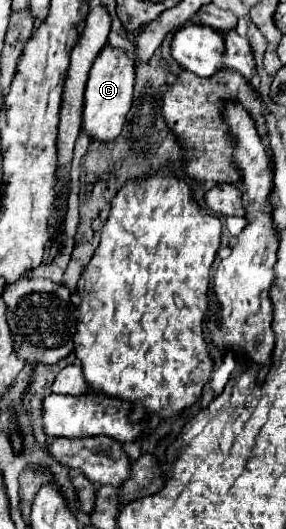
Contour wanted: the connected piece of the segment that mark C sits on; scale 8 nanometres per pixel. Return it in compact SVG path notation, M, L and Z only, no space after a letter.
M104 47L104 51L96 57L84 93L84 109L82 109L82 129L96 143L112 143L124 123L126 115L132 107L132 89L134 89L134 63L126 55L124 49Z

